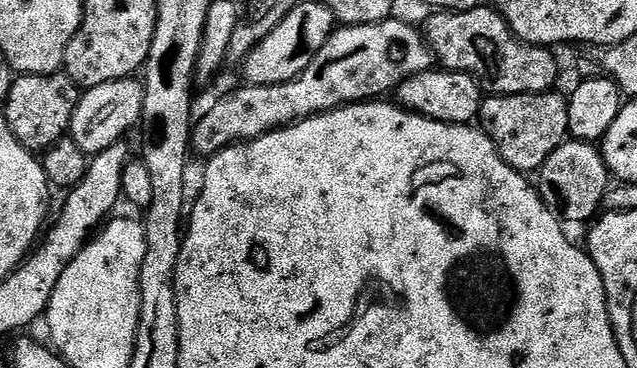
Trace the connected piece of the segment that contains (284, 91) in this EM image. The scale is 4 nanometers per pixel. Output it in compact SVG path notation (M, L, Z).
M387 20L363 26L342 26L335 29L330 38L320 48L316 60L300 72L291 82L284 84L268 84L267 86L251 86L242 84L239 90L226 94L202 119L197 119L192 130L192 146L205 156L219 154L224 148L235 146L238 142L251 142L273 130L284 126L293 126L306 118L315 118L318 114L327 114L330 110L338 110L341 106L352 106L356 102L369 102L381 99L389 92L397 91L402 82L435 69L436 59L430 45L426 43L423 31L406 22Z

